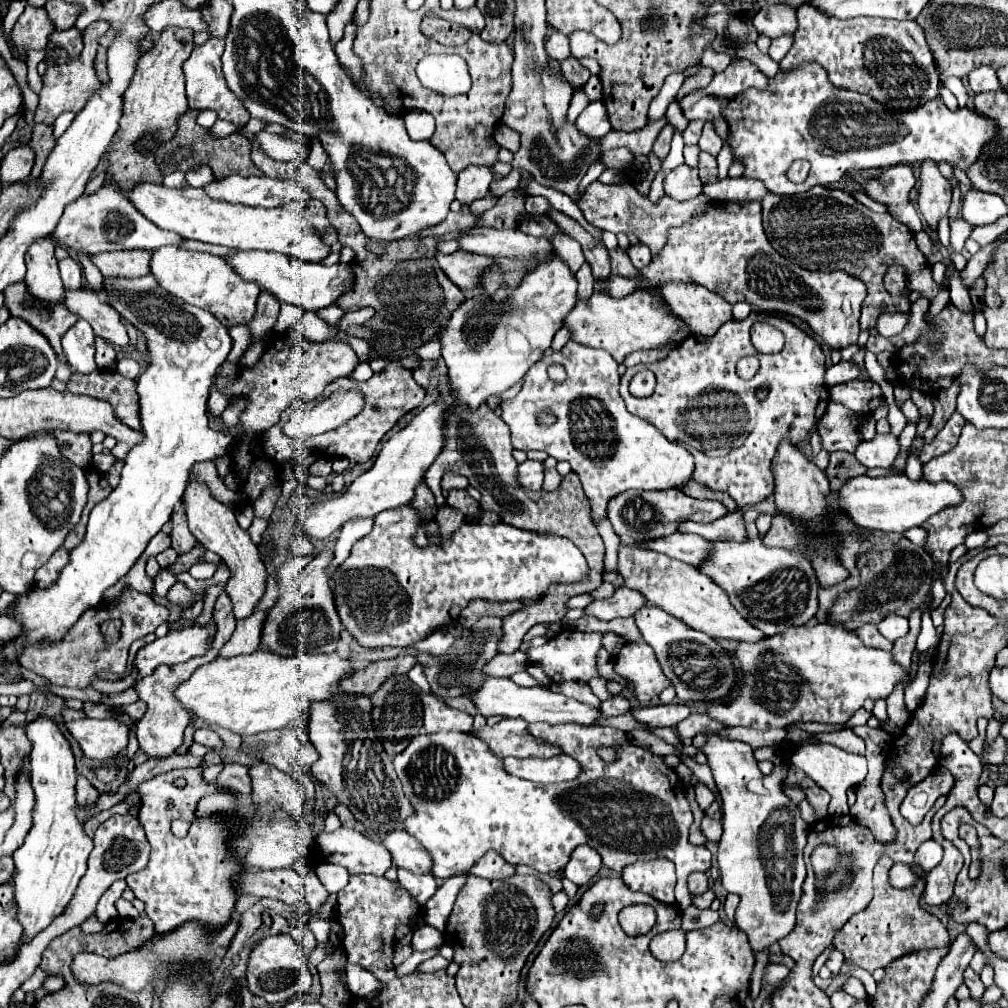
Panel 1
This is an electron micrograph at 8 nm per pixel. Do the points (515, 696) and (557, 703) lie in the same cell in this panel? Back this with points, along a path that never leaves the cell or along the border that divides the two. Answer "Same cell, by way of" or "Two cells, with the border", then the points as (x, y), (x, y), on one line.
Same cell, by way of (536, 698)

